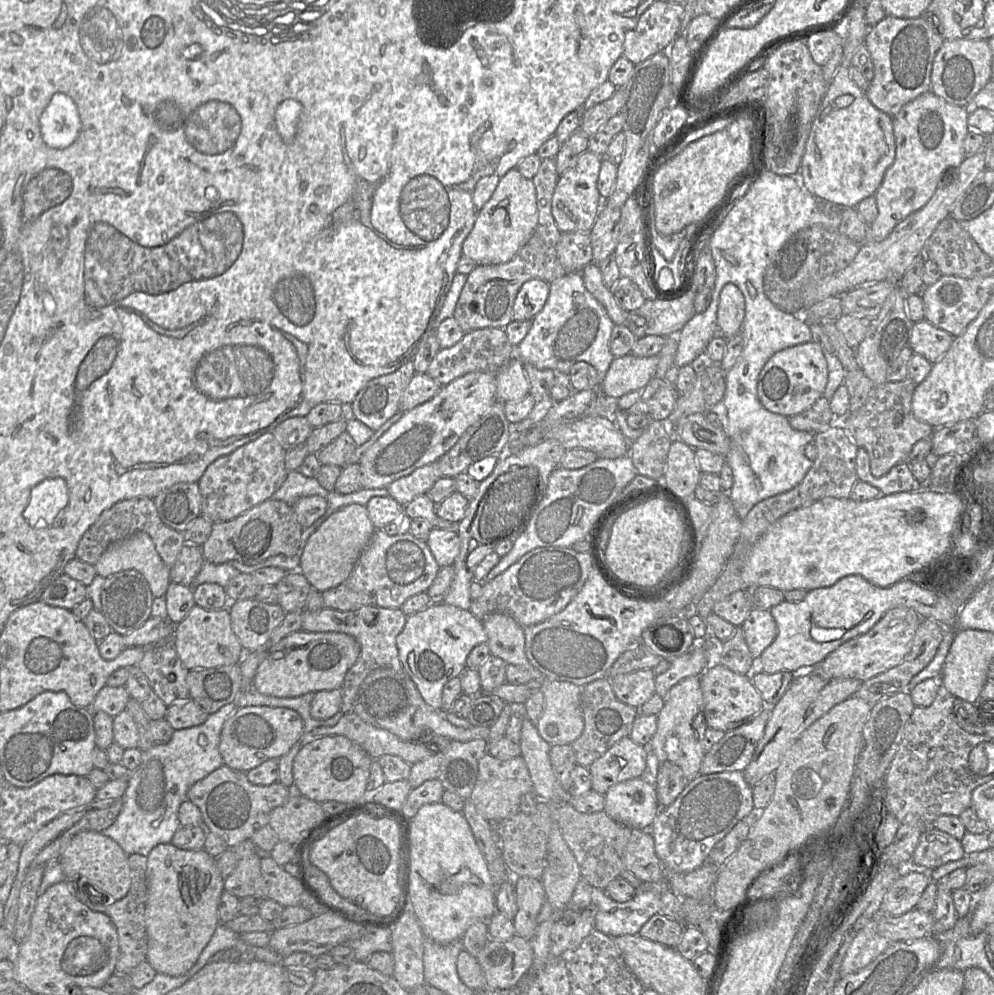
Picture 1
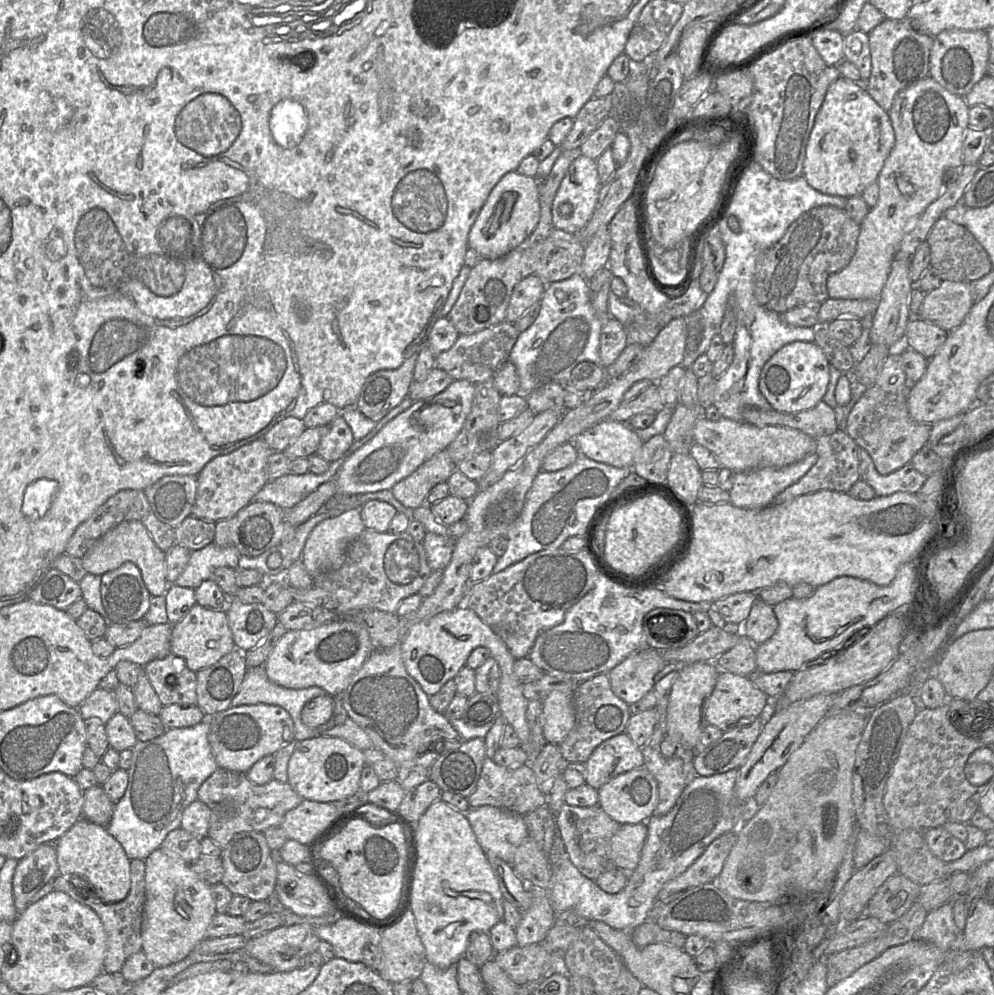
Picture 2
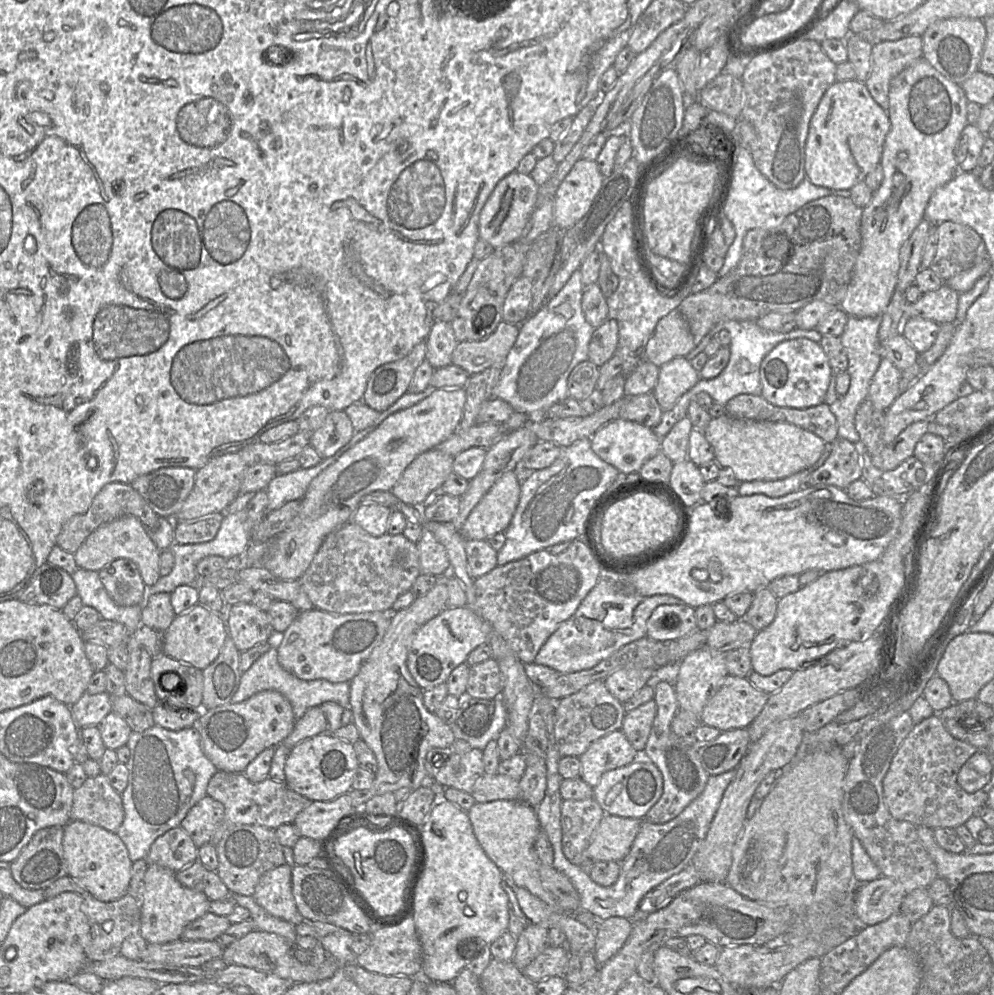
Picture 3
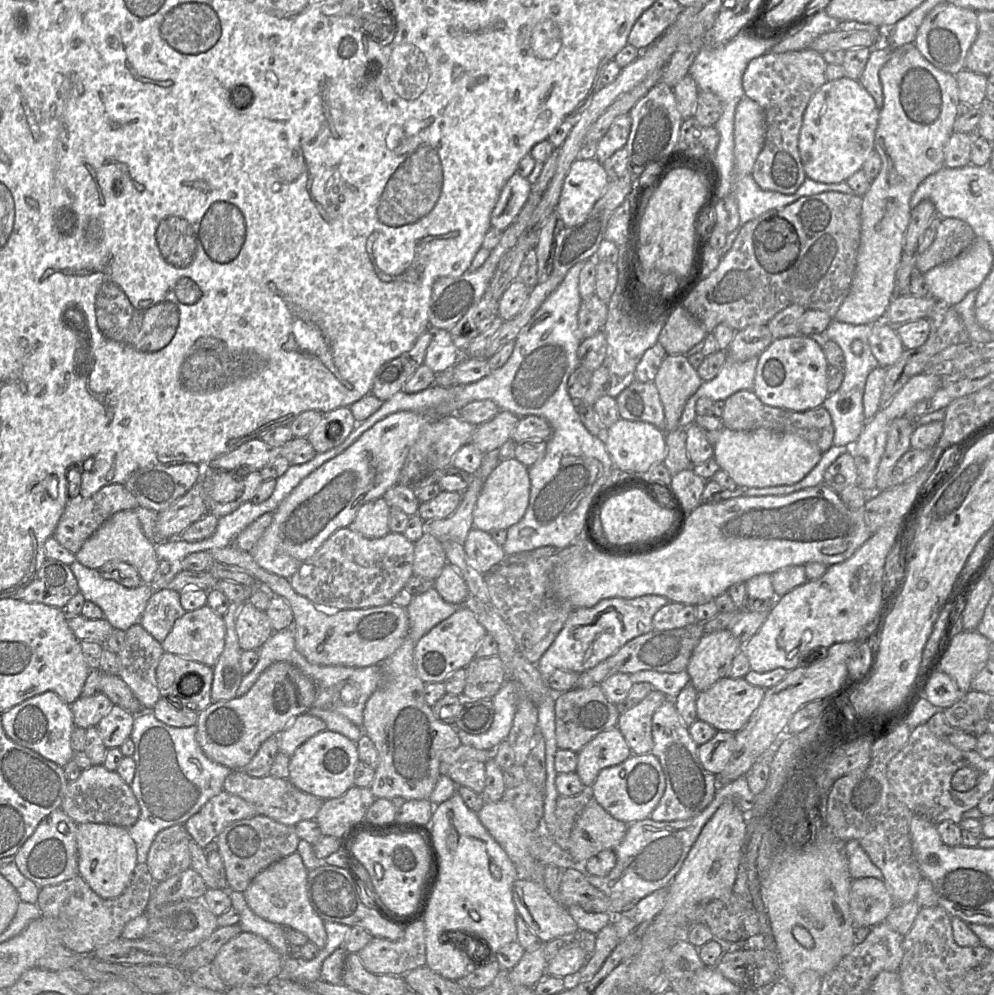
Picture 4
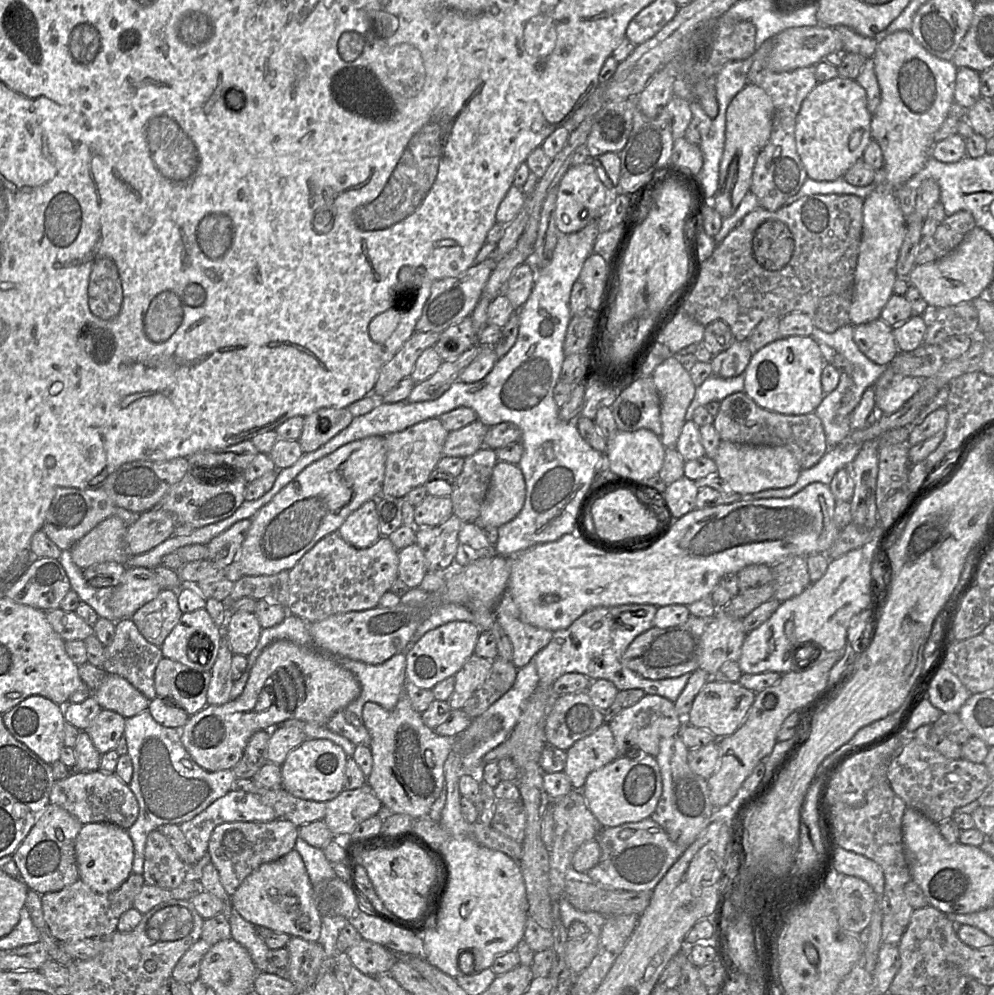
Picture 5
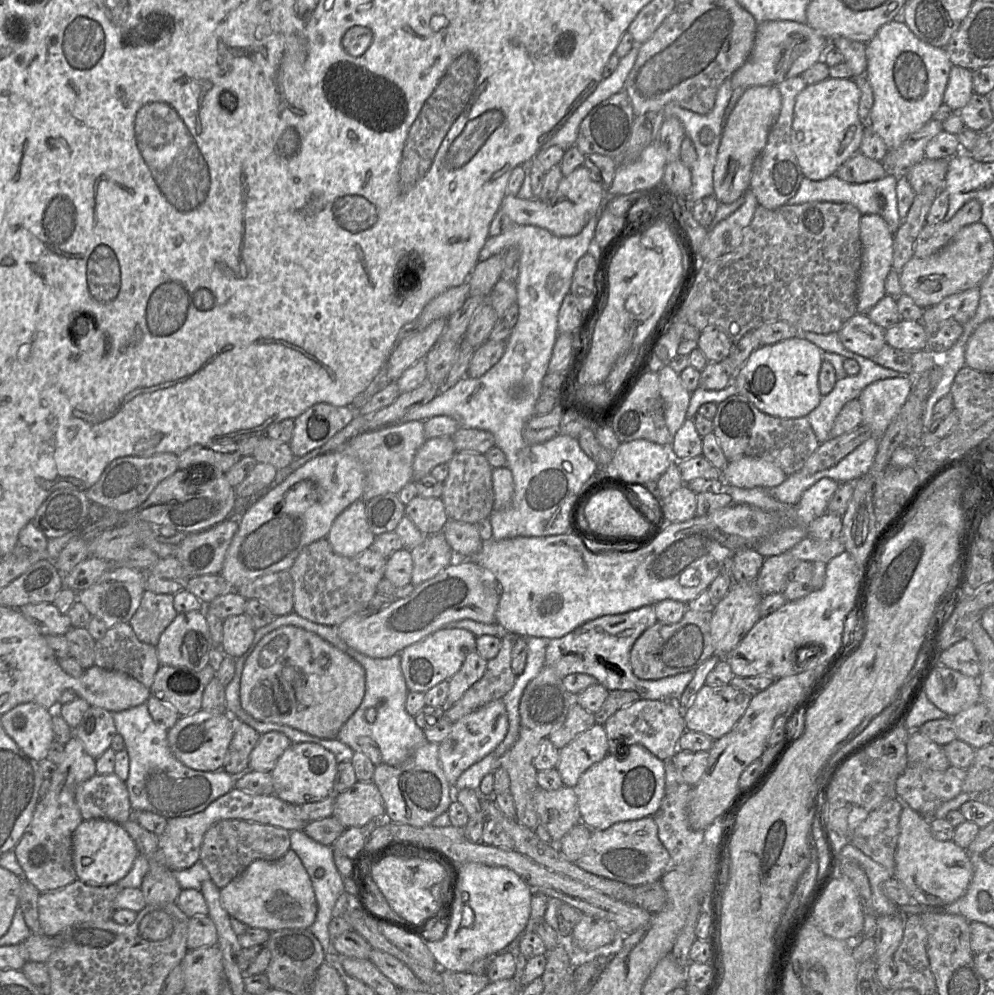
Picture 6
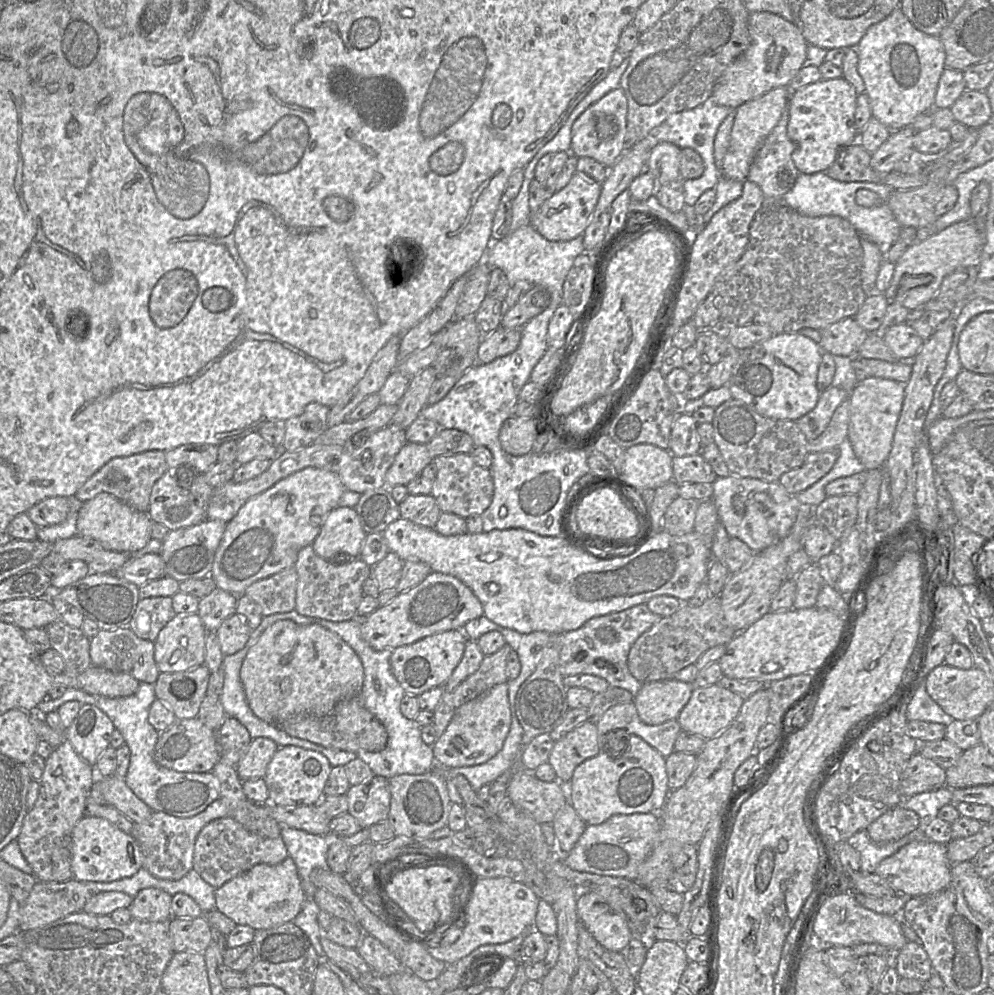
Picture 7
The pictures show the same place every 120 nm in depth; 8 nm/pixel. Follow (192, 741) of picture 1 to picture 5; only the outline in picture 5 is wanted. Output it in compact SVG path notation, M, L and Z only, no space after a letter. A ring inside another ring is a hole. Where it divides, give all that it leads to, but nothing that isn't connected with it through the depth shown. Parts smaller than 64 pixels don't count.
M149 710L126 718L124 738L133 764L129 788L139 804L139 815L127 829L134 846L132 873L144 872L144 856L150 832L166 824L180 825L204 811L236 785L232 769L209 772L199 766L181 741L182 727L165 727L154 720Z

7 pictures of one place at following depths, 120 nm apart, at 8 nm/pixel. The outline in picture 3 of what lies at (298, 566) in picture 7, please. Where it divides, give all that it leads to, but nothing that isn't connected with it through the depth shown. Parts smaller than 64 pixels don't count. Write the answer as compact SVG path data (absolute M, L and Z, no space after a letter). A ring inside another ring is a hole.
M350 520L326 537L298 582L310 598L314 608L333 614L377 611L391 614L396 599L411 589L420 574L417 543L410 541L403 533L397 535L385 533L379 537L373 536Z

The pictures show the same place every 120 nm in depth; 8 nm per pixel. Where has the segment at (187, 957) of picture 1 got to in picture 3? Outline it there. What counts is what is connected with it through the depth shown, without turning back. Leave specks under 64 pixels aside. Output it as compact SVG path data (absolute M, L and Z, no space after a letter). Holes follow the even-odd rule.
M149 864L147 867L139 931L147 943L164 944L179 940L189 923L209 912L210 900L204 892L181 885L176 879L176 873L156 864Z

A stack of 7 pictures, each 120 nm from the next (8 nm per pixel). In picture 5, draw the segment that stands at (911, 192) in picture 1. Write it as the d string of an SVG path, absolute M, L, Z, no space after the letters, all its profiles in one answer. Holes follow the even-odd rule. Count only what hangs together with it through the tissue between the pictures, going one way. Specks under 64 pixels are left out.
M910 31L881 36L872 58L881 100L872 117L871 134L882 150L884 165L875 189L864 200L863 234L849 310L854 326L879 319L894 294L897 260L906 233L906 217L896 190L926 166L934 136L955 102L957 67L929 53Z

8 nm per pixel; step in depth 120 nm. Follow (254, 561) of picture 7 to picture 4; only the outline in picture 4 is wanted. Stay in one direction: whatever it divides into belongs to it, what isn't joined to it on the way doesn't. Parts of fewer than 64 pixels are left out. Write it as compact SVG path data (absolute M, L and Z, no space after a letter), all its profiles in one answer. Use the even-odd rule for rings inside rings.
M413 411L390 414L365 431L341 454L311 472L273 512L271 524L250 552L255 562L264 570L289 579L334 532L349 527L364 503L383 498L383 495L399 482L400 471L410 448L416 442L423 427L437 418L440 417Z

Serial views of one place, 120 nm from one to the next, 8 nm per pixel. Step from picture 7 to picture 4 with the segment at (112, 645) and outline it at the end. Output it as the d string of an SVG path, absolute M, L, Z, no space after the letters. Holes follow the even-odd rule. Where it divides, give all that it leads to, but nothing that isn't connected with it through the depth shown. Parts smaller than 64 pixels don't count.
M139 623L125 631L122 650L117 654L119 677L131 689L144 710L152 710L160 693L156 668L164 650Z

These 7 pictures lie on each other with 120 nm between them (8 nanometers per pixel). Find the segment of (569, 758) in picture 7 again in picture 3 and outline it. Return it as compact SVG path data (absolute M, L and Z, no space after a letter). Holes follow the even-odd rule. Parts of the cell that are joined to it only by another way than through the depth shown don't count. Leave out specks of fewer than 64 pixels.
M622 730L613 731L592 742L579 757L580 778L594 788L605 772L631 764L636 755Z

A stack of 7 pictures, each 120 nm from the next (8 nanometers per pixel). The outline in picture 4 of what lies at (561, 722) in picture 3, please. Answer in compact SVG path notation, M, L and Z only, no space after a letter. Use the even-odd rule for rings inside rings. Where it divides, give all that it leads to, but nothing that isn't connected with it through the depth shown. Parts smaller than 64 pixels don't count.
M599 685L573 689L556 696L555 736L557 748L578 753L592 738L617 726L619 712L616 705L607 700Z

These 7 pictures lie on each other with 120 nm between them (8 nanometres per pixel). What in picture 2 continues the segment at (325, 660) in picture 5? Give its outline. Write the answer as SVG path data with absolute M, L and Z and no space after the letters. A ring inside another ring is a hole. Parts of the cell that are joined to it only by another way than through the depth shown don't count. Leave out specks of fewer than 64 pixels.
M268 704L241 705L209 717L208 741L220 768L246 773L254 763L267 755L274 755L282 746L294 741L294 724L289 713L280 706Z

